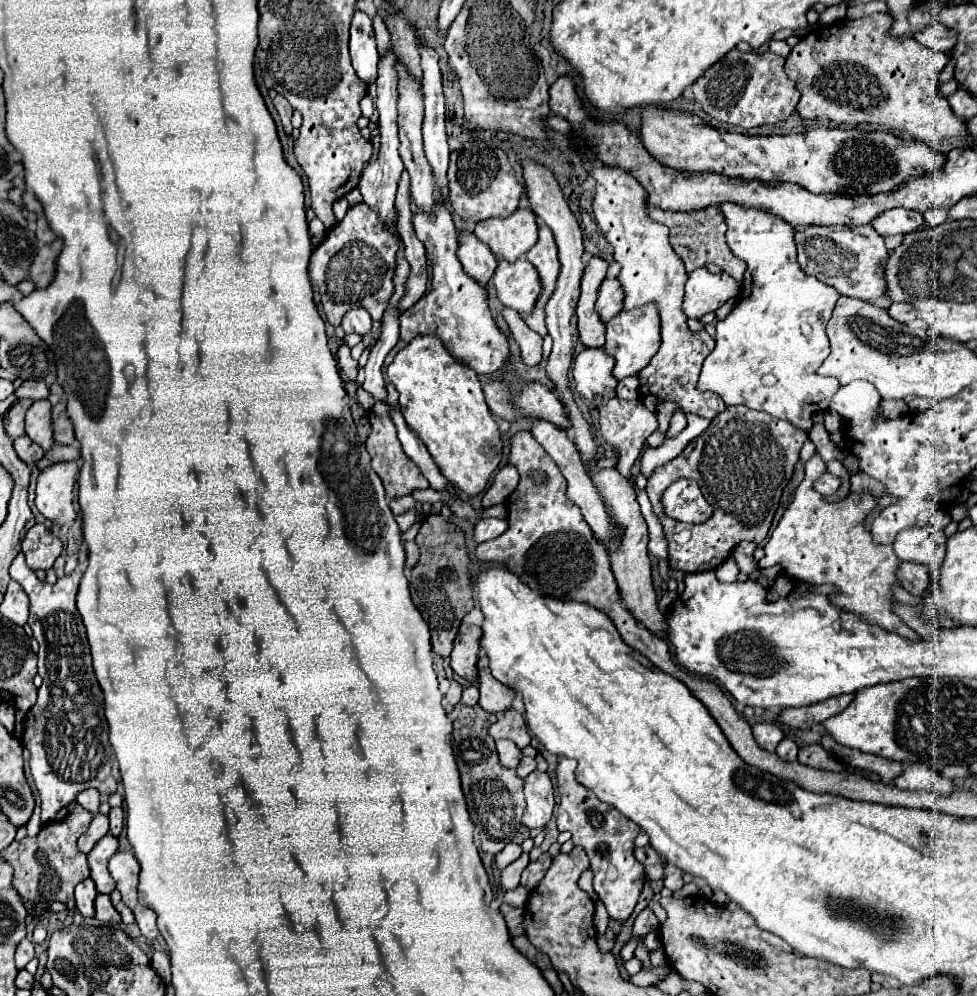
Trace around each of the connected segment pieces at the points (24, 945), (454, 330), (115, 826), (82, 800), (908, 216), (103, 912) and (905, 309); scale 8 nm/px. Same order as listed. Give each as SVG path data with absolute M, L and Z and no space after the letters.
M22 939L22 941L18 943L18 947L16 947L16 967L18 967L18 969L24 969L26 963L28 963L32 957L34 957L34 947L32 947L32 943L30 943L28 939Z
M436 201L432 217L418 211L412 223L416 237L424 243L426 255L432 263L432 291L402 313L400 341L388 353L386 365L390 365L396 353L404 349L416 335L434 335L442 339L444 347L450 351L452 357L464 361L464 365L472 367L478 375L492 375L494 371L504 371L510 361L508 339L490 315L486 289L480 287L474 279L470 279L456 255L458 233L452 221L452 213L440 201Z
M116 807L110 811L110 833L118 837L122 831L122 825L124 825L124 815L122 815L122 809Z
M84 789L80 791L80 795L76 795L78 805L82 805L84 809L98 813L98 805L100 805L100 793L96 789Z
M892 209L892 211L884 211L884 215L878 215L872 221L872 227L884 237L884 235L904 235L916 231L922 227L922 223L924 219L918 211Z
M98 895L96 897L96 913L94 913L94 917L98 919L98 921L104 921L104 923L120 923L120 915L118 915L118 911L112 907L112 903L110 903L110 895Z
M892 303L888 309L890 317L900 321L900 323L910 323L914 321L914 307L910 303Z

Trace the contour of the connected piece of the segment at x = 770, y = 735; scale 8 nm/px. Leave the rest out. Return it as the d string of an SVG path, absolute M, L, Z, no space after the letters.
M756 723L752 727L754 731L754 739L756 743L764 749L764 751L770 751L774 753L776 751L776 745L784 739L784 733L778 725L772 725L772 723Z

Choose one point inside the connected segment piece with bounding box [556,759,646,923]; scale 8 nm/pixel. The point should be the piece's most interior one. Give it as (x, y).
(618, 876)

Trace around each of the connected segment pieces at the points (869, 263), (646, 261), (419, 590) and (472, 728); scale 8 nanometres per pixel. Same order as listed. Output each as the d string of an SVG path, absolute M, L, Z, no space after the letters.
M808 225L798 227L798 263L804 273L820 279L822 283L840 291L840 295L856 297L856 299L874 299L884 295L884 281L878 269L878 263L886 259L884 239L874 231L868 229L868 235L862 235L860 229L834 229L834 227L820 227Z
M594 165L590 167L590 175L596 179L596 195L594 195L594 217L596 223L606 237L606 241L614 247L614 259L620 263L618 281L626 293L624 309L636 309L646 303L654 303L660 315L660 335L662 343L658 355L640 371L640 399L648 411L652 411L658 419L658 431L666 433L672 415L678 411L694 413L706 419L714 419L720 411L726 409L724 401L716 393L698 391L696 384L702 368L702 361L710 355L714 347L714 339L706 333L692 333L686 325L686 315L682 311L684 283L688 273L684 269L682 259L674 253L668 243L668 227L654 223L646 213L646 191L642 185L624 169Z
M430 513L422 521L422 527L416 535L416 543L420 547L420 561L412 569L412 601L430 625L434 651L442 657L448 657L462 617L474 607L474 581L464 545L464 533L456 525L446 523L440 515Z
M458 703L448 717L454 723L454 755L462 777L468 813L480 839L480 849L496 855L520 831L520 817L526 807L522 793L524 779L520 779L514 769L504 769L498 763L494 739L488 735L488 727L496 723L496 715L484 711L480 705L464 707Z

